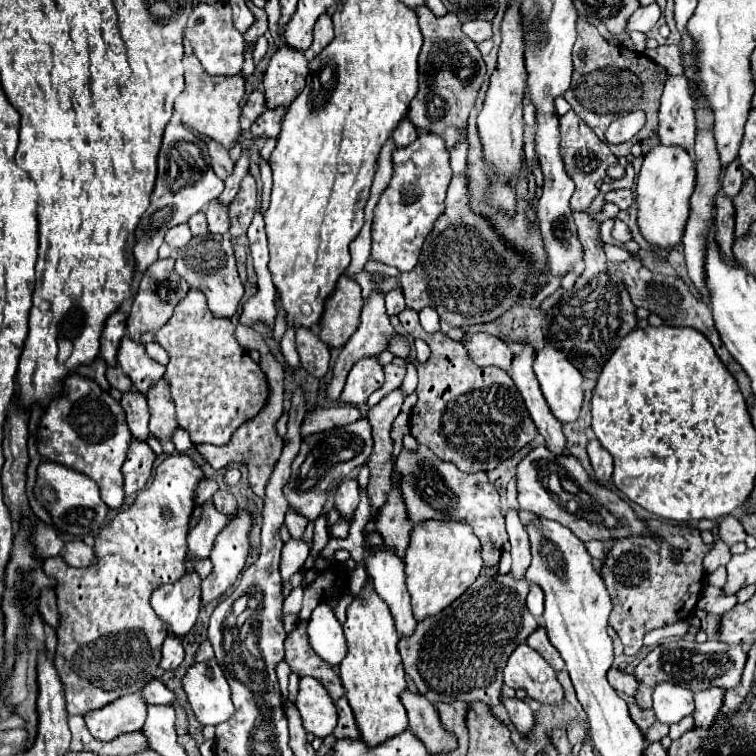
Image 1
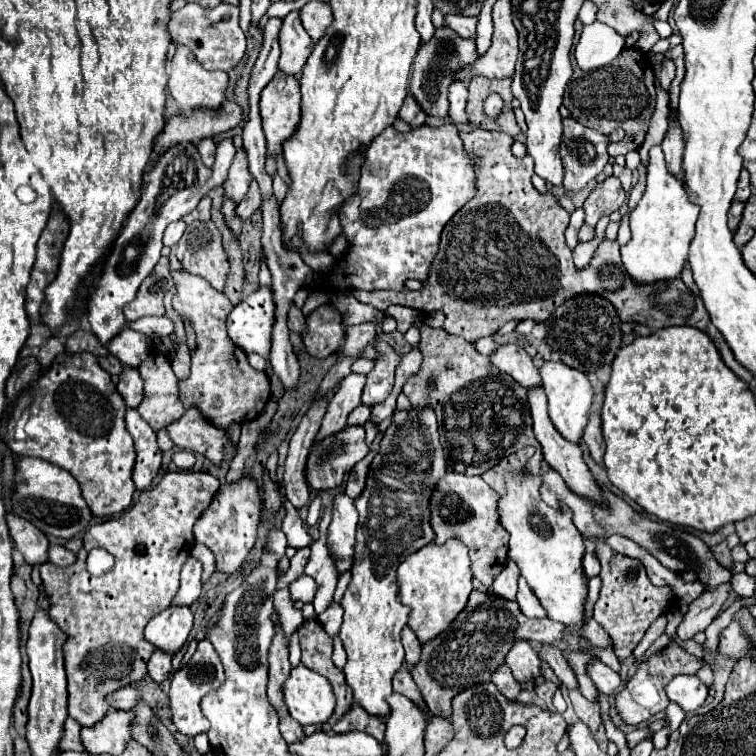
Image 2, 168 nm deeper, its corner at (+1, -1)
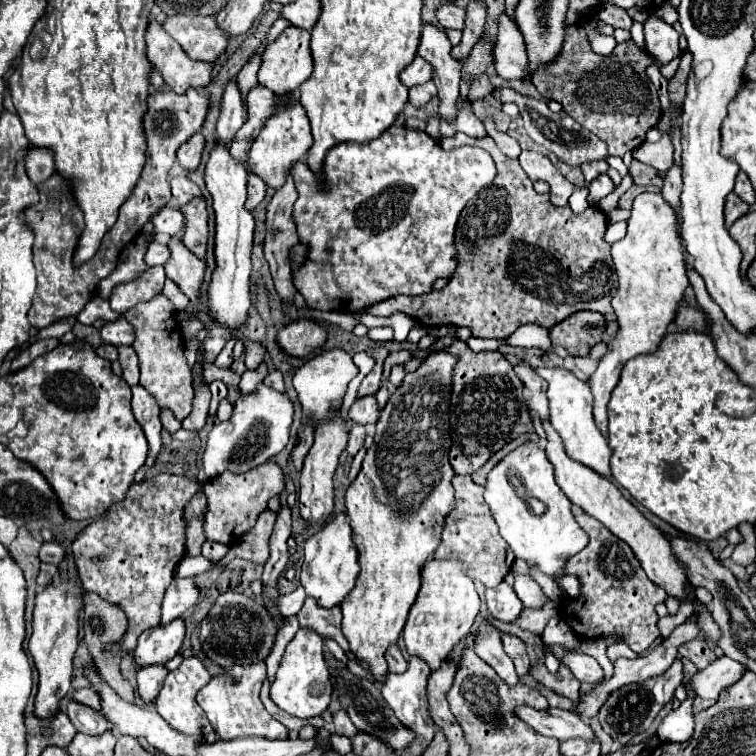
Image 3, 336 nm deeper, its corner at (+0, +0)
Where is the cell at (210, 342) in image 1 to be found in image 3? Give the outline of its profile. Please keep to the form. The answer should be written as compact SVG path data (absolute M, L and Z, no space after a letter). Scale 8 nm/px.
M170 237L168 249L170 259L164 263L166 275L178 283L190 301L198 301L198 289L204 277L204 261L194 257L194 253L182 245L180 237Z

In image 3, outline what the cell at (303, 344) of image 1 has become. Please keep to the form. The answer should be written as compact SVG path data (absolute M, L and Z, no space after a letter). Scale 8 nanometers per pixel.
M286 175L286 181L284 185L274 193L272 201L268 203L266 207L266 239L264 239L264 257L270 265L270 273L274 277L274 285L276 285L276 291L282 299L292 299L296 289L292 285L292 263L290 263L290 249L299 242L298 235L296 235L296 225L292 221L292 207L294 207L294 201L298 199L298 193L296 193L296 187L294 187L294 181L290 175Z

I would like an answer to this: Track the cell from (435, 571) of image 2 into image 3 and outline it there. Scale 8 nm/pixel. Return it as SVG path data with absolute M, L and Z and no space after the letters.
M428 561L422 567L422 589L404 625L406 651L420 657L430 665L432 671L436 671L448 659L454 645L464 641L464 637L470 633L478 609L480 597L472 579L466 575L466 565L462 561Z

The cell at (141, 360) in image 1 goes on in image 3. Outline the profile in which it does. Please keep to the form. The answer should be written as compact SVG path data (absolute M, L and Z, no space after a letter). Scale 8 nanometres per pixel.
M118 317L116 321L108 321L102 329L100 329L100 335L106 343L110 345L132 345L134 343L134 329L130 323L126 323L124 317Z

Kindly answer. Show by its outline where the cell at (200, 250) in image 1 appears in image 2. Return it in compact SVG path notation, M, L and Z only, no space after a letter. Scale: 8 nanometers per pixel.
M193 222L175 246L175 256L189 274L205 278L217 292L225 290L229 256L223 250L221 232L213 222Z

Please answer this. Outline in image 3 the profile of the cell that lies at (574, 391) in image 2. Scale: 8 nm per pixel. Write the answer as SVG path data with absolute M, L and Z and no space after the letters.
M536 369L540 377L548 381L548 399L550 399L550 423L556 429L556 433L562 437L564 449L570 459L590 467L598 475L612 479L610 473L610 457L612 449L606 441L606 437L598 431L594 417L592 417L592 393L588 383L580 381L566 369Z

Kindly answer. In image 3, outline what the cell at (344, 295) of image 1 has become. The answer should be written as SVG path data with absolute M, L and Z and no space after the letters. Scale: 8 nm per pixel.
M292 321L276 335L278 347L290 357L308 357L326 341L326 331L314 321Z

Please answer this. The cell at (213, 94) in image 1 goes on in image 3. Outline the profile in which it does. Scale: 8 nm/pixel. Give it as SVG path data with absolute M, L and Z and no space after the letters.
M150 19L146 29L146 45L148 45L148 61L154 69L162 73L164 83L176 93L184 93L186 89L204 89L212 79L212 63L202 63L186 57L182 47L164 33L162 25L156 19Z

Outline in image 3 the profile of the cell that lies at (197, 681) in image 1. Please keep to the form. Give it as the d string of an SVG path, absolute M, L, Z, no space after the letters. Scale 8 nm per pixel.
M188 657L182 661L182 665L174 671L168 673L166 681L164 681L164 687L160 691L160 695L156 697L156 709L158 713L180 733L184 735L208 735L212 733L212 725L206 717L206 713L202 711L202 707L196 703L196 693L210 681L210 673L206 671L206 667L202 665L202 661L198 657Z

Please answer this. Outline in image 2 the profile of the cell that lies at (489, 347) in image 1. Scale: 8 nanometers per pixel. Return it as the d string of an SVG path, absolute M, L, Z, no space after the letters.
M517 344L497 346L497 350L489 358L493 360L493 366L497 366L501 372L509 374L523 388L531 388L541 382L539 370L533 366L531 356Z

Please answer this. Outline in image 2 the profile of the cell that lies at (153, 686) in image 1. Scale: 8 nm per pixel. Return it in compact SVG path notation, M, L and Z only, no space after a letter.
M127 686L127 688L111 694L107 700L109 700L111 708L131 710L131 706L135 706L141 700L141 690L137 686Z

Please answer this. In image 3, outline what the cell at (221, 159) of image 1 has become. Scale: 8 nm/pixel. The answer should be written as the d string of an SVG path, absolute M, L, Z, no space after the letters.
M194 133L194 137L190 137L190 141L186 141L184 145L178 147L178 163L188 169L194 171L200 165L200 157L202 157L202 149L204 149L204 137L202 133Z

